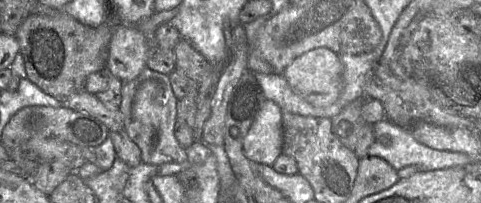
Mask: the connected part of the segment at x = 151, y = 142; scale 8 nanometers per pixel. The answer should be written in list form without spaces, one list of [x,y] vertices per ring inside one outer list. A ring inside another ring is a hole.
[[[147,66],[135,79],[123,83],[119,110],[123,114],[124,130],[141,151],[141,162],[161,165],[186,161],[186,149],[180,146],[174,134],[177,100],[169,75]]]

